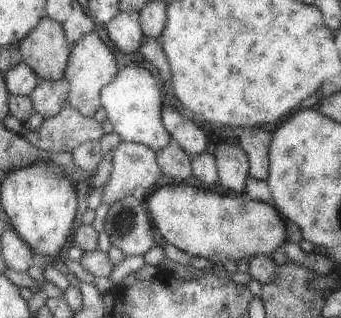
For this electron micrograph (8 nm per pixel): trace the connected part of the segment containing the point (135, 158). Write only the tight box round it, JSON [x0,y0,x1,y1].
[101,141,162,204]

